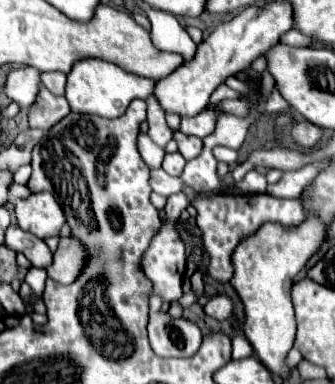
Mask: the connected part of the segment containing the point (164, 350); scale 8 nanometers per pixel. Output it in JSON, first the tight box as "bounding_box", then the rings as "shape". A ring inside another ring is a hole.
{"bounding_box":[148,296,202,358],"shape":[[[158,296],[150,298],[148,338],[160,358],[190,358],[202,344],[200,328],[186,318],[172,318],[164,312]]]}

